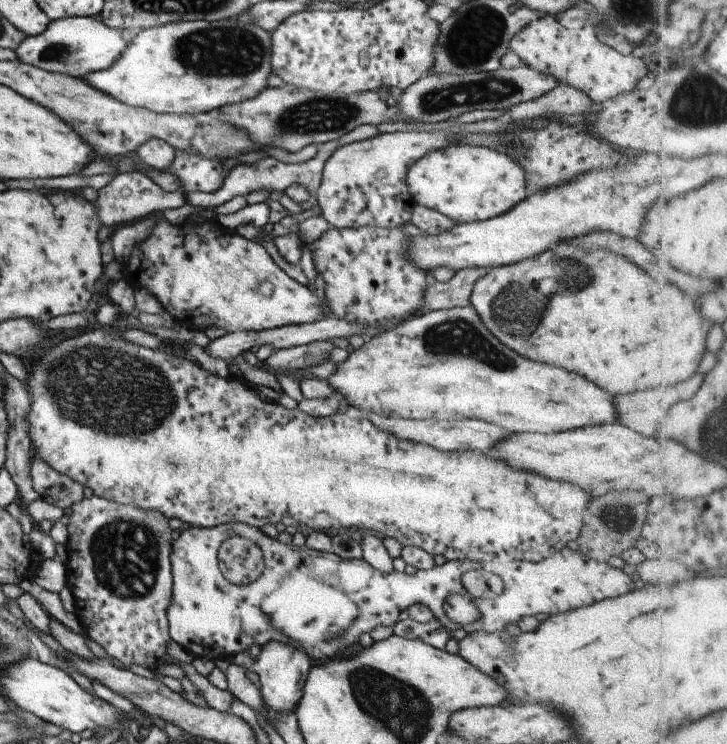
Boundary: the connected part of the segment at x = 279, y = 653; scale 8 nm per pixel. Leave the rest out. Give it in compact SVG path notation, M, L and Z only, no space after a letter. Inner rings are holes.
M279 638L271 639L260 646L259 657L253 662L251 670L260 682L260 696L263 705L277 712L291 712L295 702L300 699L305 676L309 670L309 657L301 648L293 648Z

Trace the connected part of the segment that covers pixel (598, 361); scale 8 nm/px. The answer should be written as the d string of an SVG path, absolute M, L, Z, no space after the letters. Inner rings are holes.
M569 245L553 246L551 250L545 250L543 254L533 256L532 259L520 260L519 263L511 263L505 267L497 267L491 269L485 276L477 279L469 295L470 306L474 308L479 320L483 326L497 339L503 346L507 346L509 350L517 352L519 356L525 356L529 360L535 362L545 362L551 366L559 366L565 368L569 372L575 372L579 376L585 376L589 382L599 384L599 388L607 390L607 392L615 392L615 394L627 394L627 392L641 392L647 388L659 388L659 386L675 386L679 382L690 379L697 372L697 368L705 356L707 350L707 334L711 330L711 322L705 320L703 316L699 316L699 312L695 310L695 300L687 294L683 294L677 284L671 284L669 280L665 282L657 282L651 280L649 276L645 276L645 272L641 272L641 268L629 264L625 258L619 256L611 256L607 252L593 251L586 253L577 247Z

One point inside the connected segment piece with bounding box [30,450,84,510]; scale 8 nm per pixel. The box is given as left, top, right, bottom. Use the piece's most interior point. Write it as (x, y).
(55, 488)

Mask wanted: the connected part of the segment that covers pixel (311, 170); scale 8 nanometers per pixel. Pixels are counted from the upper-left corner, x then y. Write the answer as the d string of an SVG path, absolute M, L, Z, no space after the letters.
M361 124L361 126L353 128L353 130L350 130L347 134L339 136L337 140L319 144L316 155L302 163L281 163L272 157L261 158L258 161L254 161L254 163L237 163L224 176L221 188L218 188L215 192L211 192L211 194L209 194L209 192L183 191L181 192L182 202L195 207L216 207L219 204L223 204L223 202L227 202L227 200L231 200L231 198L235 198L235 196L245 197L246 194L253 192L253 190L267 190L268 193L272 190L278 190L283 193L284 190L291 185L302 186L310 195L309 198L314 199L320 186L322 162L328 158L330 152L339 146L371 138L378 133L376 125Z

